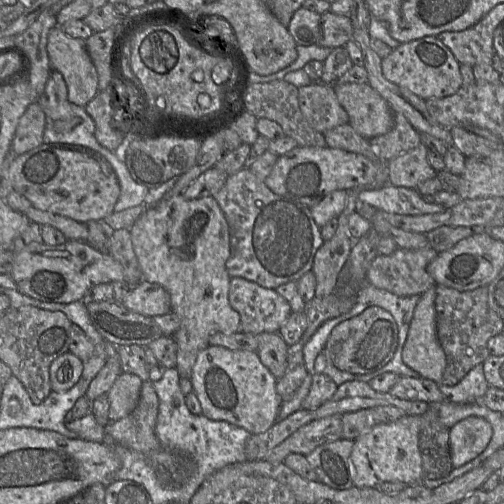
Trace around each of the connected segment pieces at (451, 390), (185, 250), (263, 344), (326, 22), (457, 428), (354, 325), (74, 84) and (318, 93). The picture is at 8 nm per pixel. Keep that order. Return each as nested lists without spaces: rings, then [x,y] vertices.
[[[482,364],[475,366],[456,385],[439,385],[446,401],[459,404],[481,403],[490,385],[488,384]]]
[[[182,194],[176,196],[164,196],[164,198],[154,206],[148,206],[142,215],[137,219],[134,225],[130,228],[131,240],[133,244],[133,250],[138,259],[139,265],[143,273],[143,279],[150,283],[156,283],[162,286],[170,295],[171,298],[171,312],[175,313],[180,320],[180,327],[173,335],[173,338],[177,345],[177,363],[176,369],[180,377],[190,379],[193,366],[196,362],[198,354],[206,349],[209,344],[209,338],[216,333],[223,333],[226,335],[234,334],[239,331],[240,328],[240,315],[235,311],[229,303],[229,289],[230,280],[226,270],[226,262],[230,256],[230,235],[229,227],[226,218],[220,209],[217,201],[212,197],[203,197],[193,200],[186,199]]]
[[[261,333],[258,339],[257,355],[264,366],[280,379],[287,368],[288,346],[279,333]]]
[[[331,10],[321,15],[317,44],[331,49],[344,47],[353,37],[350,16],[337,15]]]
[[[468,417],[450,428],[451,462],[460,467],[479,456],[493,435],[491,424],[481,417]]]
[[[370,306],[359,315],[347,319],[335,326],[326,341],[323,352],[325,357],[337,369],[351,374],[374,374],[374,378],[381,374],[381,369],[392,360],[397,345],[398,327],[392,315],[381,307]]]
[[[57,25],[49,32],[47,52],[52,70],[60,72],[66,82],[68,101],[80,107],[85,107],[99,92],[98,74],[87,53],[85,40],[68,36],[61,26]]]
[[[312,82],[298,88],[298,103],[305,120],[319,133],[349,123],[348,114],[338,102],[333,85]]]

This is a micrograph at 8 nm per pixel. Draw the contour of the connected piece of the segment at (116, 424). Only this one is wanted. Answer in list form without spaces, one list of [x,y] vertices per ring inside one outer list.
[[[143,382],[139,403],[132,413],[117,421],[110,421],[105,427],[105,433],[118,444],[146,456],[161,449],[155,433],[159,399],[152,383]]]

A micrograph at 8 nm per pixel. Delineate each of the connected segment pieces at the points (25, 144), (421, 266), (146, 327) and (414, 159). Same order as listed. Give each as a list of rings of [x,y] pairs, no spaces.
[[[33,102],[22,115],[12,141],[12,152],[22,155],[43,144],[46,115],[38,102]]]
[[[431,247],[417,250],[398,248],[389,255],[379,254],[370,264],[366,280],[397,296],[421,295],[436,285],[427,272],[427,266],[437,255]]]
[[[115,301],[85,304],[99,334],[110,344],[146,347],[163,336],[152,317],[132,312]]]
[[[420,143],[416,148],[388,161],[389,184],[413,188],[436,176],[427,160],[428,149]]]

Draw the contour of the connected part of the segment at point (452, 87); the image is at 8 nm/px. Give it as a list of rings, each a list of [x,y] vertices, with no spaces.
[[[426,36],[400,44],[382,59],[381,68],[388,81],[406,88],[423,100],[451,96],[462,86],[460,63],[437,36]]]

